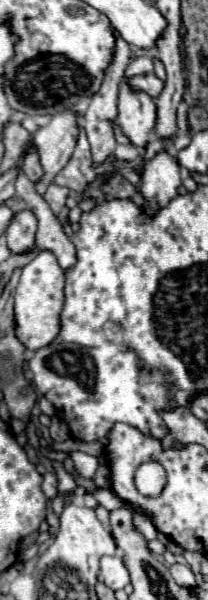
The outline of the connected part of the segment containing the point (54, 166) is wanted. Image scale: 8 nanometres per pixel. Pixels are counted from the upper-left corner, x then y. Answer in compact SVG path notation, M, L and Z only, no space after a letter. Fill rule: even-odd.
M64 110L52 118L52 122L44 128L40 128L32 138L38 148L40 164L44 174L38 178L36 192L42 196L46 188L54 182L54 176L66 166L70 160L70 154L76 146L78 126L76 126L76 114L70 110Z

